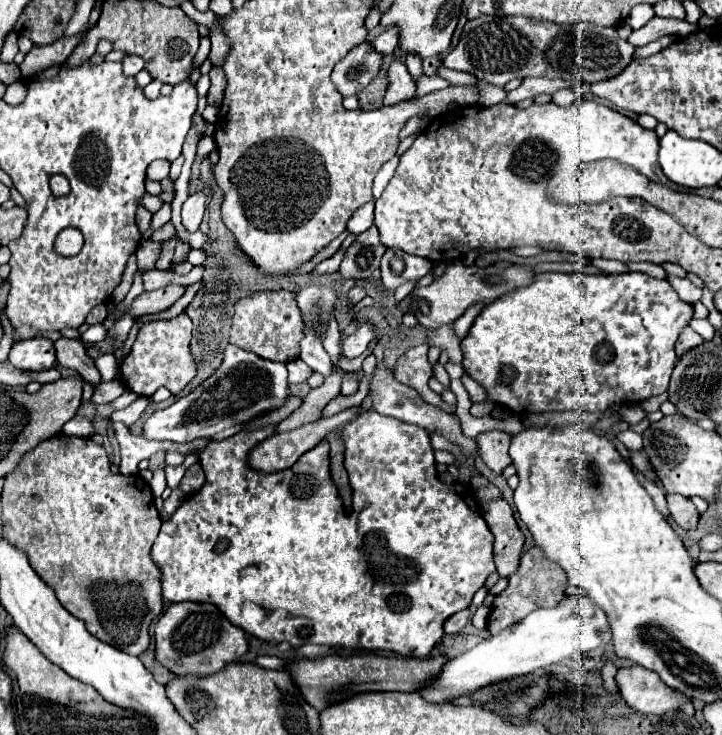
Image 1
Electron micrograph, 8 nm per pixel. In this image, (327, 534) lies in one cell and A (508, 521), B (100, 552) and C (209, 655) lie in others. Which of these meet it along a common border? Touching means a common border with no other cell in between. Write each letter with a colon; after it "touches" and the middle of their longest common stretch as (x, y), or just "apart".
A: touches (491, 535)
B: touches (155, 561)
C: touches (218, 609)

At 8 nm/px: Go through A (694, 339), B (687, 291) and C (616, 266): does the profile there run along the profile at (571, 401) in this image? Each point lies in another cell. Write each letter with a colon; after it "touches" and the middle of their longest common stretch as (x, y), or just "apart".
A: touches (677, 340)
B: touches (677, 293)
C: touches (616, 273)

